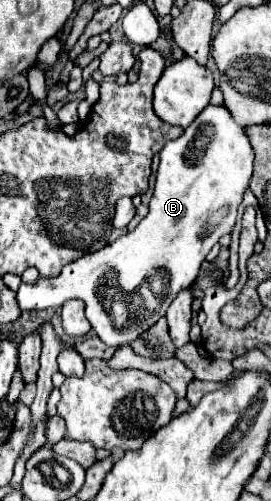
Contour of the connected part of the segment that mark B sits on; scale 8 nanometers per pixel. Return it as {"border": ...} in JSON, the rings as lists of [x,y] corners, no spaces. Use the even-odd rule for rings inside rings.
{"border":[[[208,105],[184,133],[168,141],[160,151],[160,167],[156,187],[150,201],[150,213],[138,223],[132,233],[118,237],[96,253],[84,255],[62,269],[58,277],[38,277],[36,283],[22,283],[18,289],[18,305],[22,311],[42,311],[59,308],[71,299],[84,299],[88,321],[102,341],[110,347],[120,347],[134,341],[142,331],[152,327],[174,301],[180,289],[186,289],[198,277],[200,265],[222,235],[232,233],[236,211],[250,185],[254,169],[254,149],[244,125],[238,125],[226,105]],[[120,299],[120,325],[114,319],[114,303]]]}

